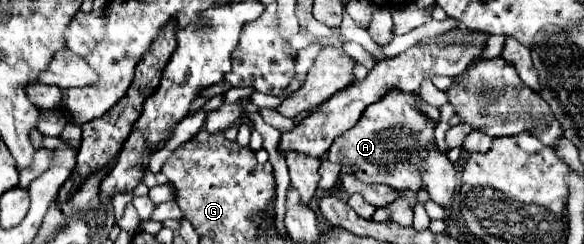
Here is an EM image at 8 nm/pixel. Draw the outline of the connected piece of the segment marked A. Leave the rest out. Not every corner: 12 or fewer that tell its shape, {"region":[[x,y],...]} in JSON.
{"region":[[395,89],[333,141],[363,183],[417,191],[435,139],[415,93]]}

